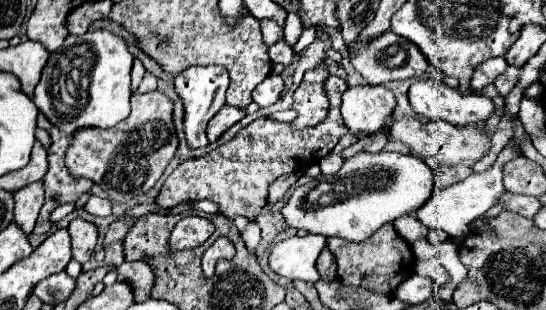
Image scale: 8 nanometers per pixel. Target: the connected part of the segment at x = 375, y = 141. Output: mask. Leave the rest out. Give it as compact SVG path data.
M380 131L380 133L374 133L374 135L368 135L364 139L358 139L350 149L346 149L342 153L344 159L360 153L360 151L370 151L370 153L376 153L376 151L382 151L384 145L388 143L388 131Z

